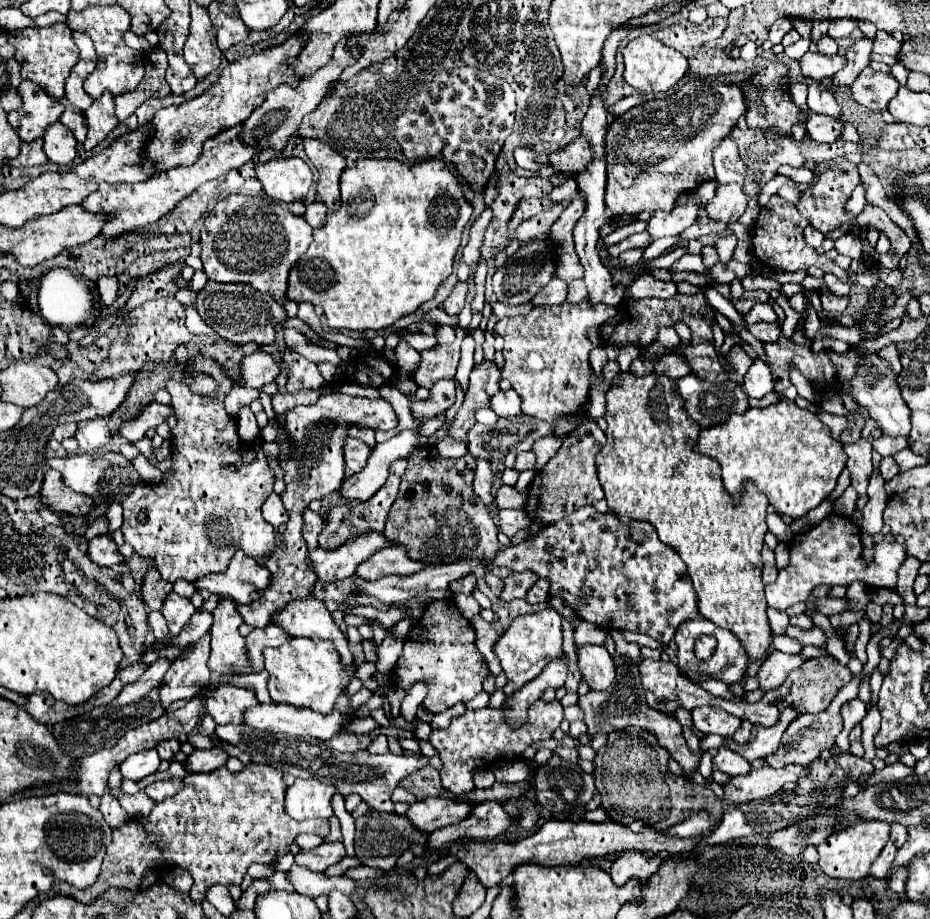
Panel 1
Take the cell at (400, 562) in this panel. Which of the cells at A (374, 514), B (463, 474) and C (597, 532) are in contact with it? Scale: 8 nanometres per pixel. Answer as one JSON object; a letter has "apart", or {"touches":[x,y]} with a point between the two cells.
{"A":"apart","B":{"touches":[407,555]},"C":{"touches":[396,576]}}

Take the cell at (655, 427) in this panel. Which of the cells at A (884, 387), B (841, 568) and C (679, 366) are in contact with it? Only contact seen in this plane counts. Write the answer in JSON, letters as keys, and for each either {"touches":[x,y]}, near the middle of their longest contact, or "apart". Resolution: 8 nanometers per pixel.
{"A":"apart","B":{"touches":[764,596]},"C":{"touches":[664,376]}}

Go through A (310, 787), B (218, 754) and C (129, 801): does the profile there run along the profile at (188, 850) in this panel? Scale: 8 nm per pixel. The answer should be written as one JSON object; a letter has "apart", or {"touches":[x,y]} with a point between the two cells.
{"A":{"touches":[292,817]},"B":{"touches":[207,771]},"C":{"touches":[144,815]}}

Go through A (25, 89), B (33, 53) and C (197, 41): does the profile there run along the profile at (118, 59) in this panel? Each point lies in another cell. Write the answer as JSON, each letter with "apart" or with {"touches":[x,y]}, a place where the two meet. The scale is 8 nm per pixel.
{"A":"apart","B":{"touches":[67,27]},"C":"apart"}

